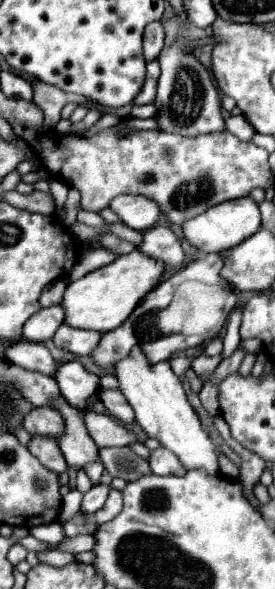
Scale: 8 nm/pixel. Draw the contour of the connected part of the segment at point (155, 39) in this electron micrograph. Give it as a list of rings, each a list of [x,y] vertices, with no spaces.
[[[150,22],[144,28],[144,56],[146,56],[146,60],[156,58],[162,48],[164,48],[164,28],[160,22]]]

